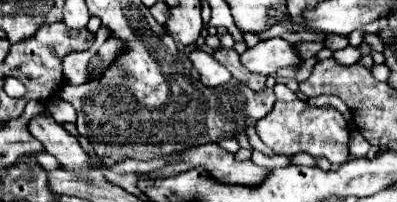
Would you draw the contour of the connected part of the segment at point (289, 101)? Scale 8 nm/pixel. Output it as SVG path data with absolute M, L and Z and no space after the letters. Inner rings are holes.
M276 85L276 103L274 109L256 123L258 137L278 155L294 155L294 153L308 153L312 157L326 157L334 165L342 165L350 159L348 153L348 123L340 111L334 107L314 107L304 103L290 91L286 85Z

